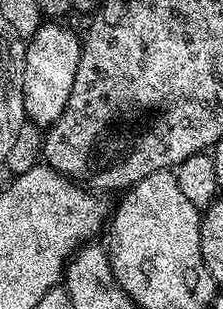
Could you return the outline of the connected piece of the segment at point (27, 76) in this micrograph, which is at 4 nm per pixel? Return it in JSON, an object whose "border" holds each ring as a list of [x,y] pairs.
{"border":[[[60,21],[41,22],[24,49],[24,113],[27,122],[37,123],[40,129],[51,127],[54,121],[58,121],[58,117],[62,117],[62,109],[66,109],[66,101],[70,101],[70,89],[74,89],[74,73],[78,73],[82,39],[64,25]]]}

